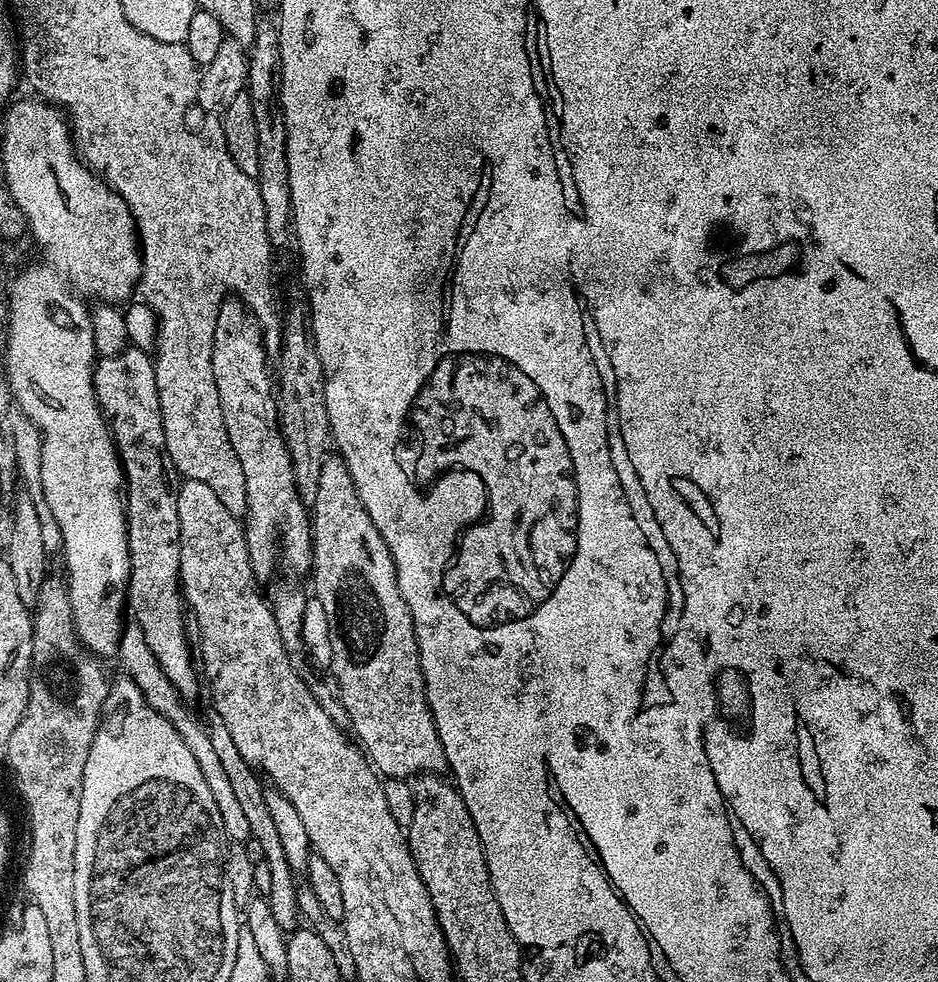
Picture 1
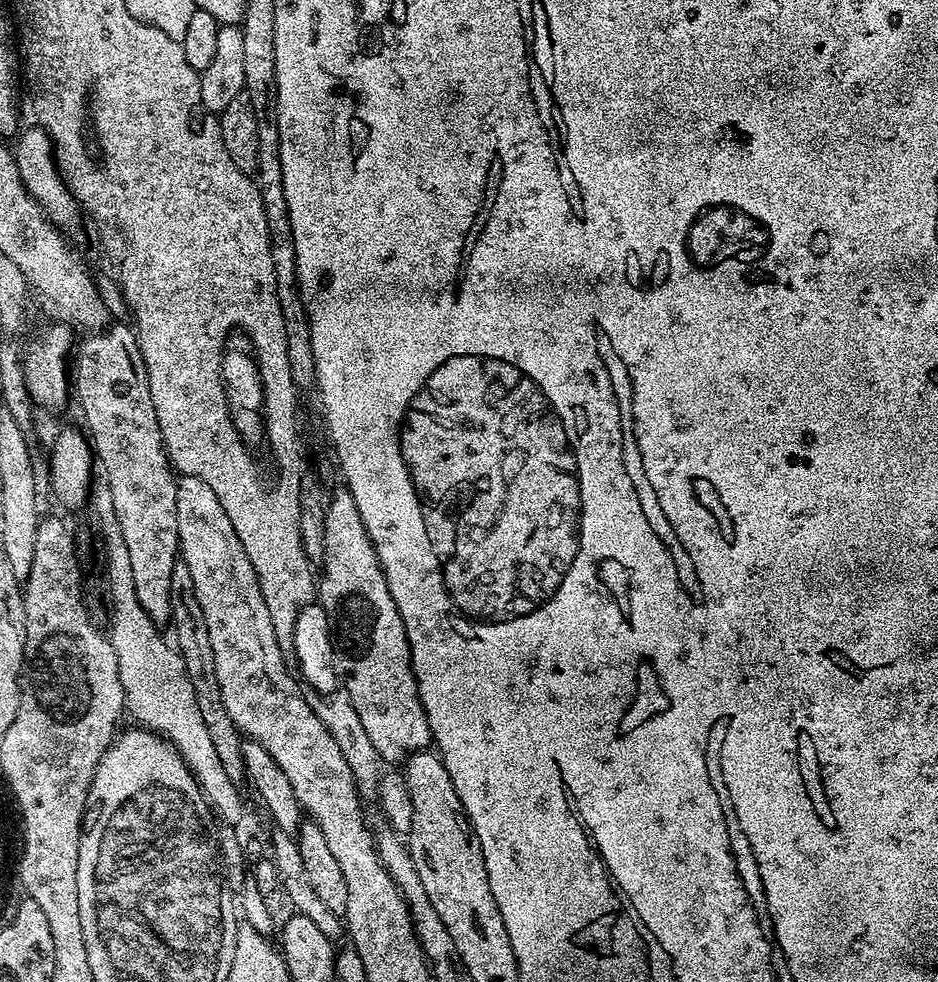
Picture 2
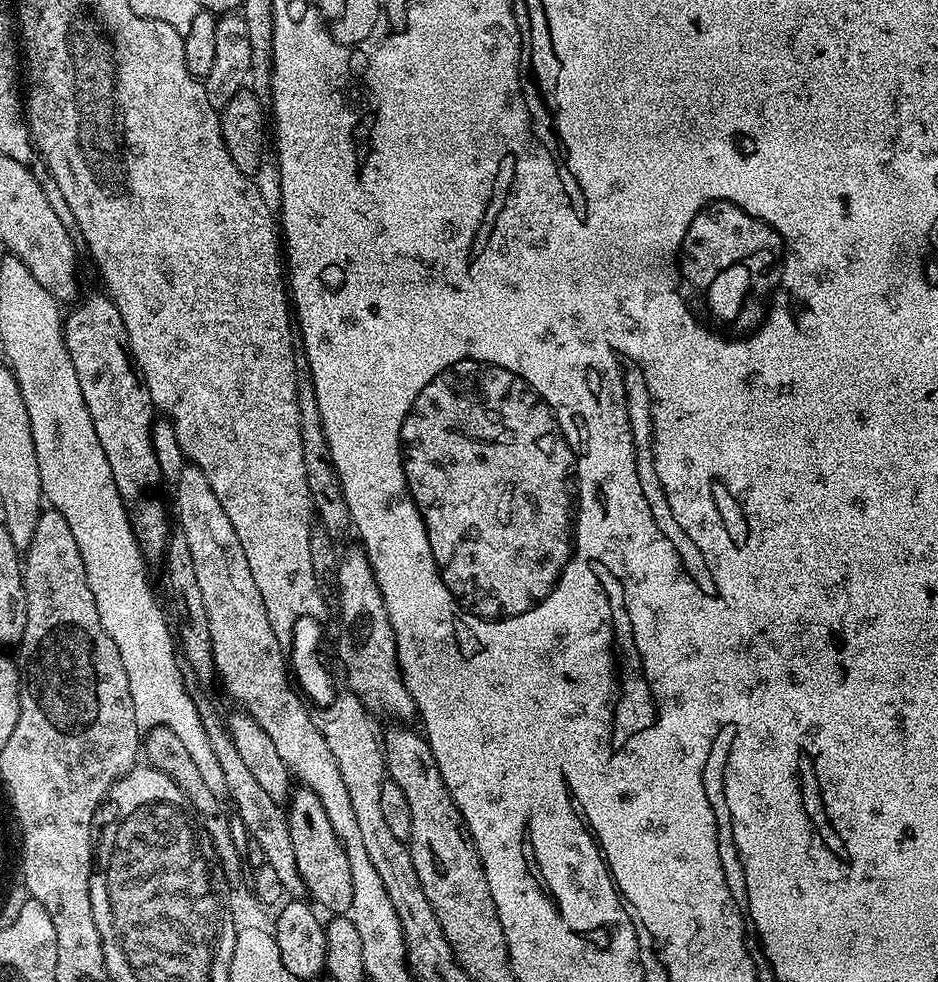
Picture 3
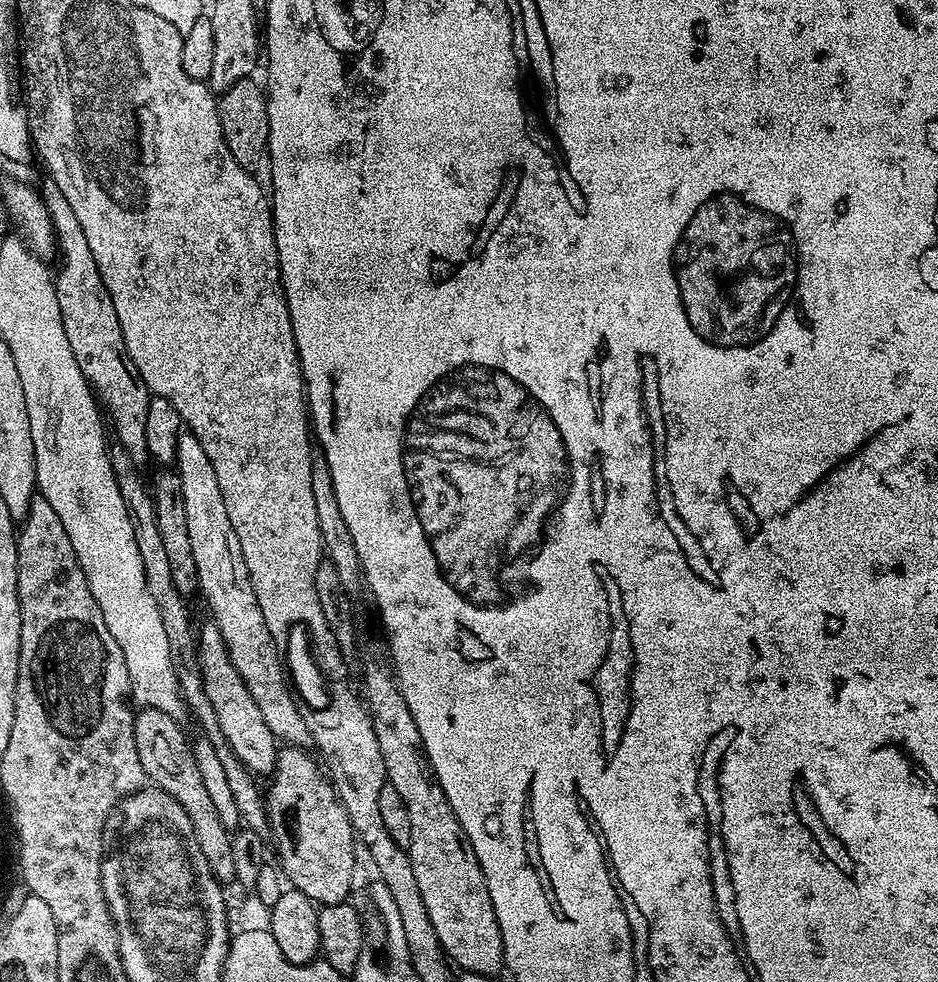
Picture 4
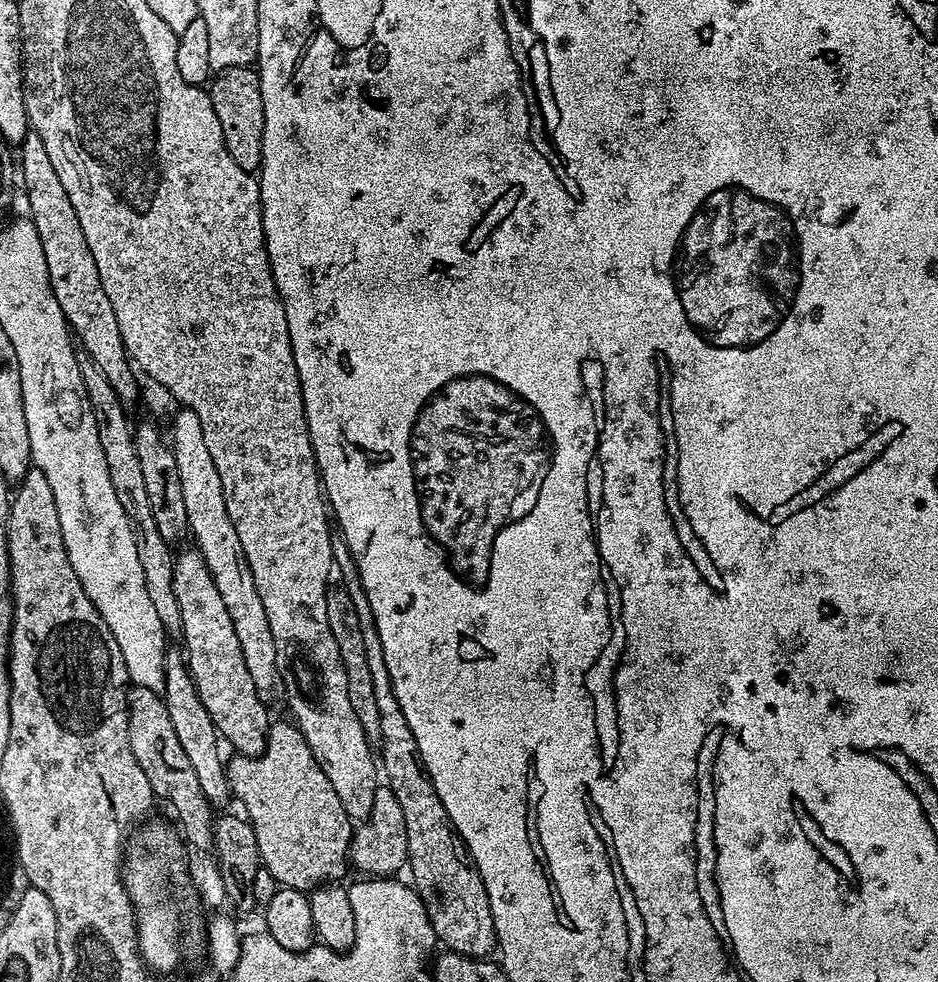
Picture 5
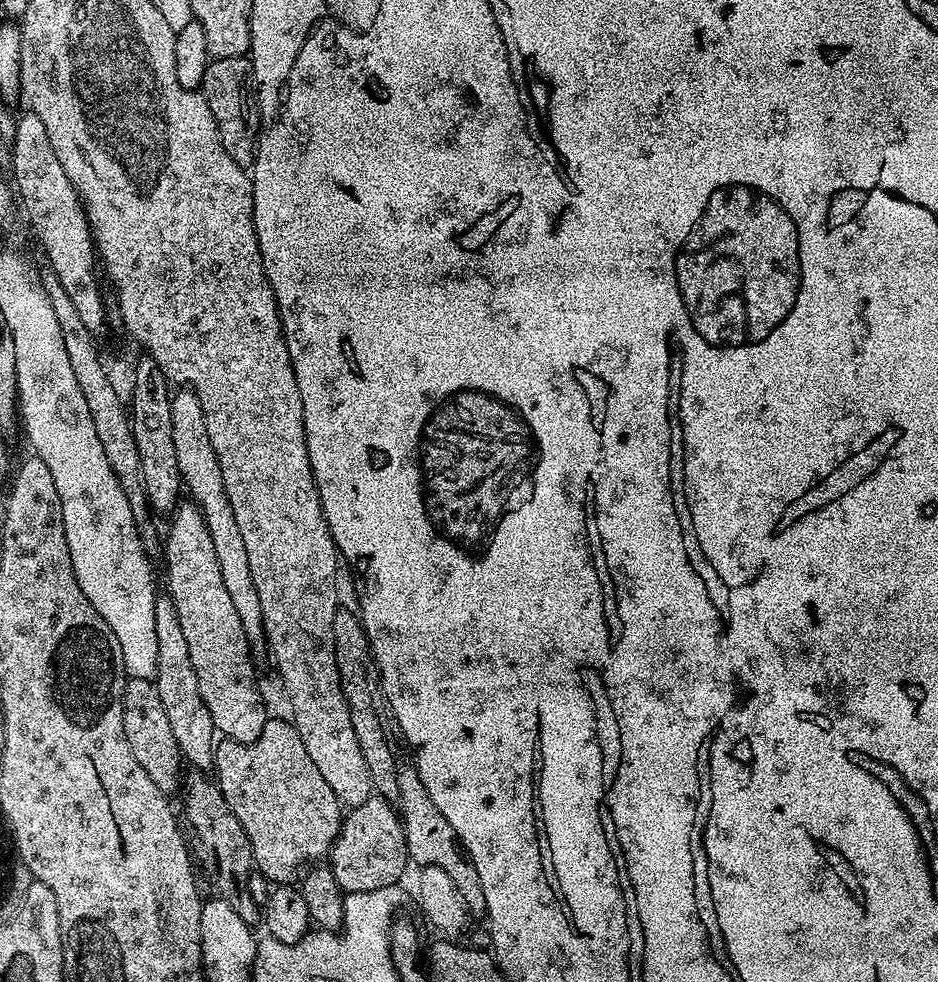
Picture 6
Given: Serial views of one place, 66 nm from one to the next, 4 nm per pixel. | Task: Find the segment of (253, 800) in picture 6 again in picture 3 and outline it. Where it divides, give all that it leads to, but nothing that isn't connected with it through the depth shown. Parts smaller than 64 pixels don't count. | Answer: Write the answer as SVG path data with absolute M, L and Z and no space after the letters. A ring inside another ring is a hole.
M303 786L297 787L287 801L286 817L298 873L305 883L307 895L317 905L320 903L328 914L351 913L354 874L350 874L350 860L346 858L344 843L338 838L338 834L334 834L334 826L330 826L330 818L326 818L326 810L322 810L318 794Z

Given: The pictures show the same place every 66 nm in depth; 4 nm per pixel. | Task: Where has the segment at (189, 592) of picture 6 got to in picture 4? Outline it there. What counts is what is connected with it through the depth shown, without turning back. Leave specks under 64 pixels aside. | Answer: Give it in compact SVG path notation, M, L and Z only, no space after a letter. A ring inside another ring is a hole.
M215 622L199 625L196 637L196 653L202 670L202 682L206 686L206 695L214 706L214 714L218 717L218 726L222 729L222 738L226 738L228 749L241 760L254 774L271 773L276 766L278 741L270 726L266 726L266 718L262 718L262 710L258 710L258 702L246 690L246 682L242 682L242 674L230 662L230 654L226 650L226 642L222 642L222 634Z

